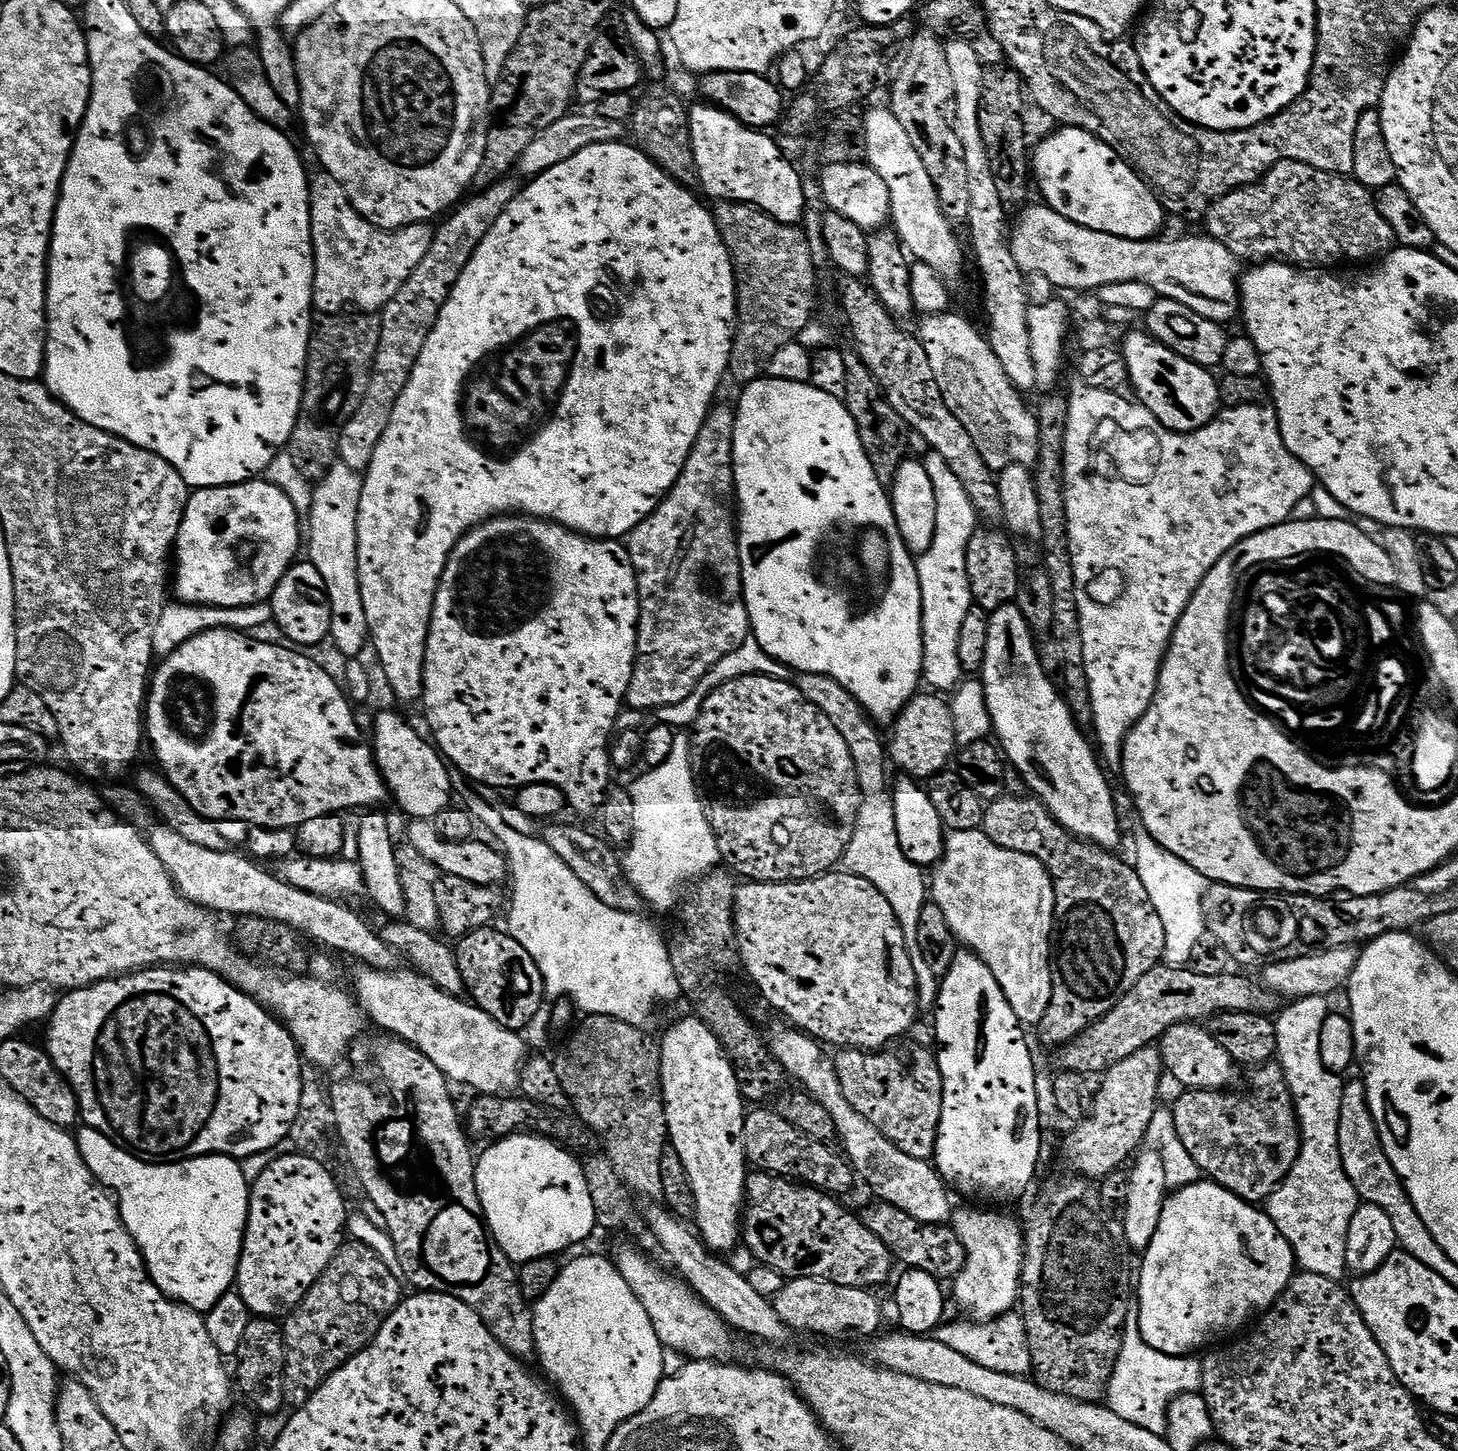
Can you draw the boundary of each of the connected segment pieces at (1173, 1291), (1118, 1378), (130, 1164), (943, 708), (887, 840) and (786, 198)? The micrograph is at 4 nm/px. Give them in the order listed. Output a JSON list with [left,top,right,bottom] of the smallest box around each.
[[1138,1179,1298,1350],[1107,1350,1202,1425],[78,1122,250,1310],[890,692,958,778],[840,793,928,943],[688,102,806,225]]

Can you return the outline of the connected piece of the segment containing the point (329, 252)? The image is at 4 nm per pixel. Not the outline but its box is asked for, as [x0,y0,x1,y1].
[308,170,433,305]

